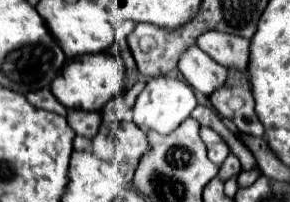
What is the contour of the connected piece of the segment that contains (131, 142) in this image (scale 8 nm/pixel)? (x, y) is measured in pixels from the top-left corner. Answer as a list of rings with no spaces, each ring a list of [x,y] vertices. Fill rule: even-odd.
[[[133,123],[123,125],[123,149],[129,159],[139,159],[143,153],[147,153],[147,135]]]

